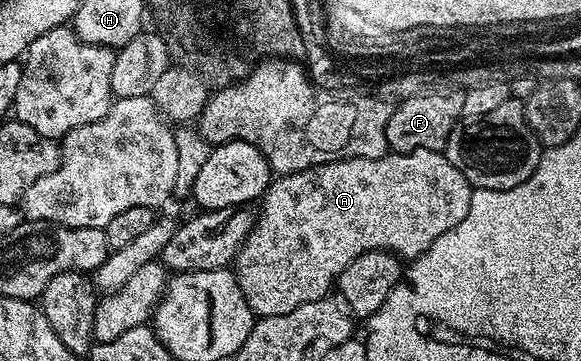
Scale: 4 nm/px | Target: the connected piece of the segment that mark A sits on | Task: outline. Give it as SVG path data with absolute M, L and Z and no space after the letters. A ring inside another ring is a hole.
M428 149L409 153L387 153L379 159L341 159L331 163L321 163L291 175L279 175L267 187L266 194L262 196L260 200L262 208L257 208L252 233L246 238L246 244L238 251L232 264L234 276L238 278L240 285L240 293L244 293L244 301L248 301L255 316L280 317L280 313L292 313L292 309L296 309L300 305L308 305L327 298L335 290L340 273L344 273L344 269L348 269L348 265L364 253L390 251L403 260L413 261L430 248L432 241L436 241L436 237L448 233L448 229L452 229L456 225L460 225L460 221L464 221L464 217L468 213L471 190L470 182L464 177L464 173L460 173L458 163L449 154Z

